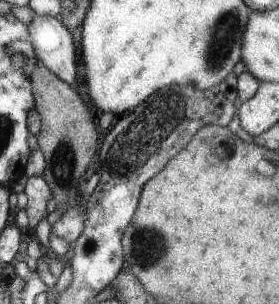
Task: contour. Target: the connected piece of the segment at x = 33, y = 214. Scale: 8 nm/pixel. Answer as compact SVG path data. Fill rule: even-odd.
M30 176L25 182L23 192L27 197L25 205L27 230L32 234L38 221L47 215L46 203L51 199L52 191L42 176Z

